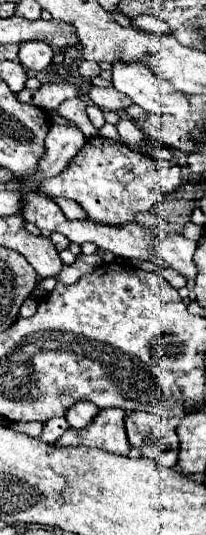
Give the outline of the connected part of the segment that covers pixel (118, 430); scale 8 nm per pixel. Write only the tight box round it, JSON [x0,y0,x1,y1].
[57,409,129,455]

